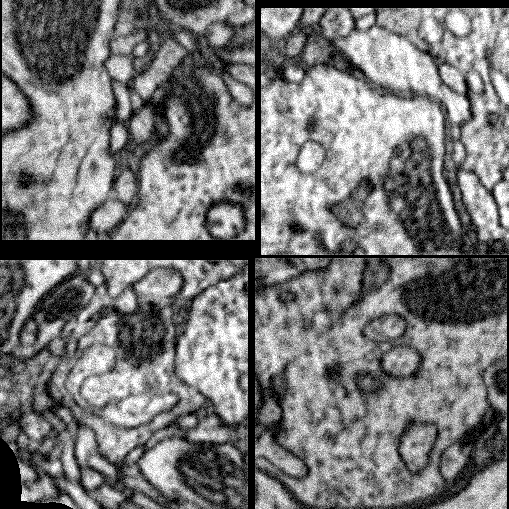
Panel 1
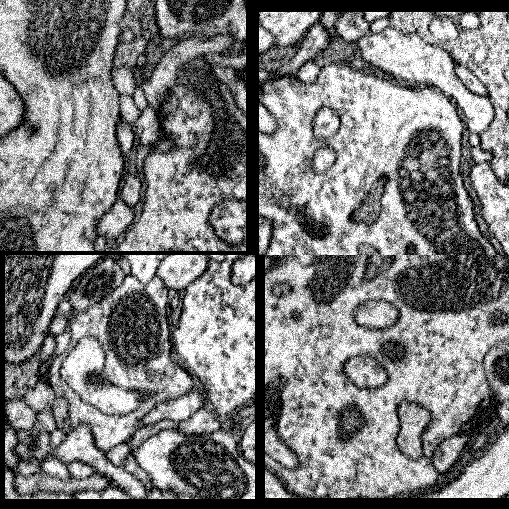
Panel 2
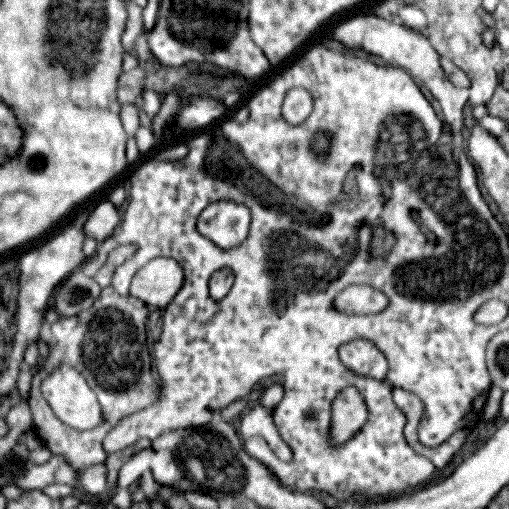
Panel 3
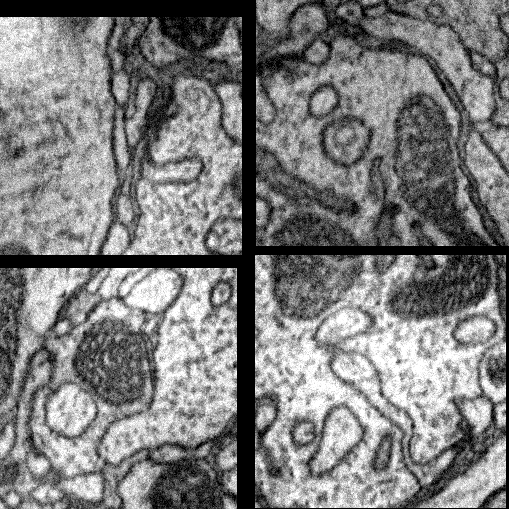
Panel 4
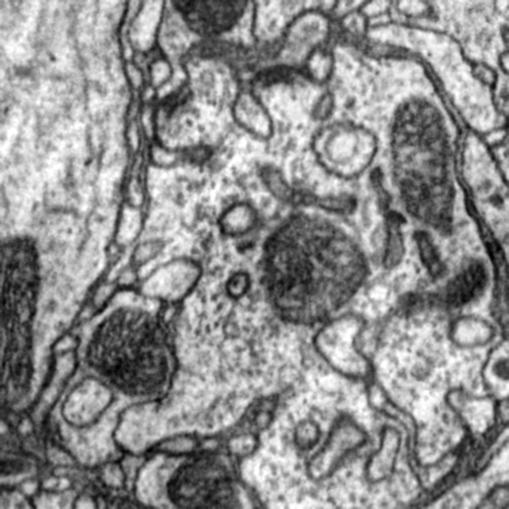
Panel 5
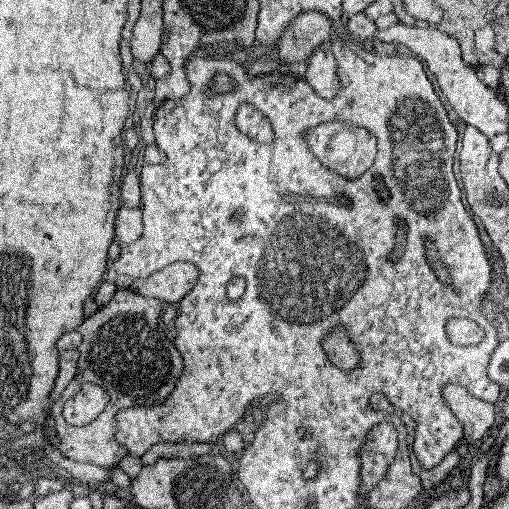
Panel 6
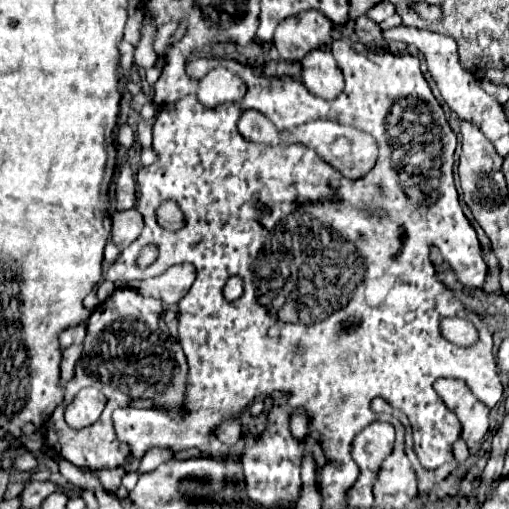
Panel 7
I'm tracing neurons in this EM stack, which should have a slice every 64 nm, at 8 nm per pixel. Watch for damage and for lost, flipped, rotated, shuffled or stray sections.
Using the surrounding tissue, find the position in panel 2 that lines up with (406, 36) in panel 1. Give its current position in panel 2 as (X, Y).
(421, 35)

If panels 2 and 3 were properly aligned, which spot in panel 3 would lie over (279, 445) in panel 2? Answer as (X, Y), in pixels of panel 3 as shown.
(274, 435)

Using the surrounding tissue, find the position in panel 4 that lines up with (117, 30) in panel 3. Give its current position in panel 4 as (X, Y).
(110, 27)

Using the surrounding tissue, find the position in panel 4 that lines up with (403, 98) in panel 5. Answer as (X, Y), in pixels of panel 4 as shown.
(404, 89)

